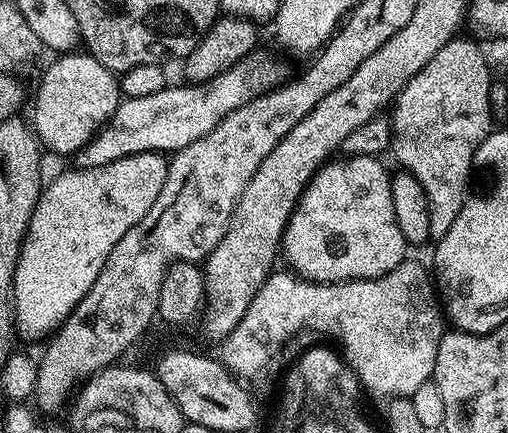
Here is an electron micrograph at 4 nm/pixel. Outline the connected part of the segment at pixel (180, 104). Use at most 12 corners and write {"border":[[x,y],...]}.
{"border":[[270,58],[124,97],[75,154],[93,169],[171,155],[281,84]]}

